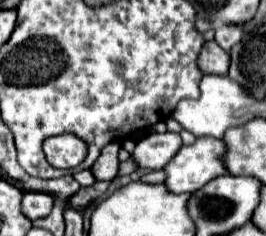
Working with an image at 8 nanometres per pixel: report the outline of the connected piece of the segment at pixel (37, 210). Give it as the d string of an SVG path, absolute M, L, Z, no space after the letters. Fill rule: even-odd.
M26 192L22 198L22 212L30 220L48 216L48 212L52 212L52 196L46 192Z

